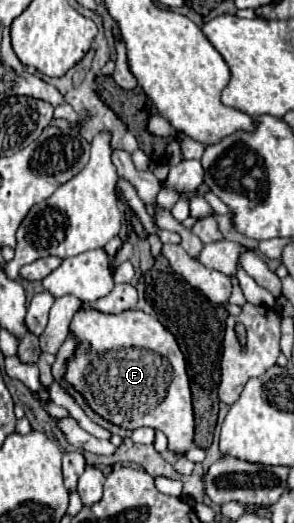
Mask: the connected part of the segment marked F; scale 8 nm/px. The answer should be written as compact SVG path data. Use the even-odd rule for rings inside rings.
M80 309L70 331L80 339L80 349L68 365L66 383L74 385L100 417L130 431L138 427L160 429L168 437L168 451L186 455L194 447L192 393L186 361L174 335L154 315L138 309L120 315Z

